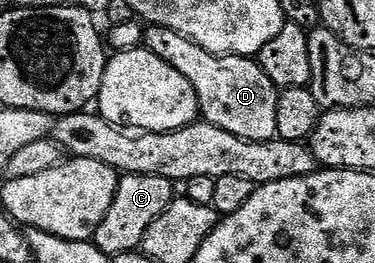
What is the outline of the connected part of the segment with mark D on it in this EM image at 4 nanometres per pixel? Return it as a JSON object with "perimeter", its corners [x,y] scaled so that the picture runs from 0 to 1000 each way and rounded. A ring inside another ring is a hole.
{"perimeter":[[[397,95],[387,110],[381,171],[392,190],[437,228],[443,243],[469,259],[485,289],[496,289],[496,304],[507,304],[507,319],[533,384],[533,430],[541,460],[664,544],[712,548],[736,525],[741,380],[749,346],[725,316],[720,289],[709,289],[691,232],[672,221],[611,221],[584,205],[563,205],[528,167],[517,167],[504,144],[491,144],[483,129],[429,99]]]}

